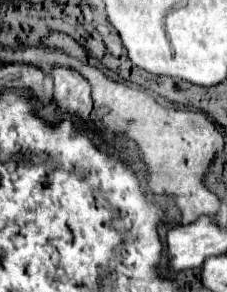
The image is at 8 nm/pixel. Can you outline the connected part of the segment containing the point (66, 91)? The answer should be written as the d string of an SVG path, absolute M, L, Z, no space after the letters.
M54 65L52 67L54 79L54 99L60 111L78 115L80 119L88 121L92 111L92 97L90 97L90 83L70 67Z

